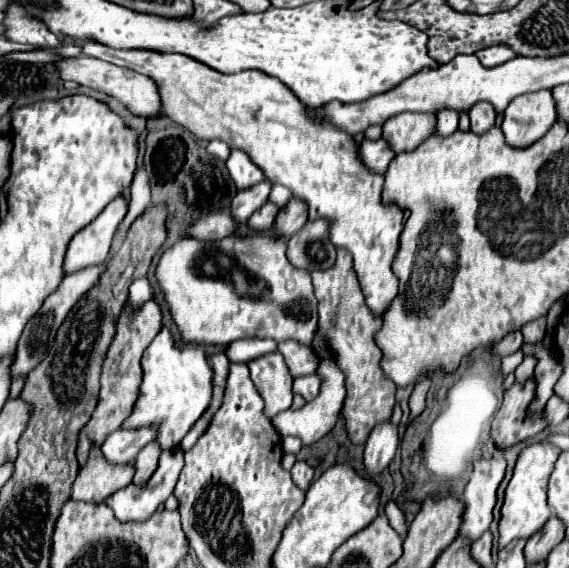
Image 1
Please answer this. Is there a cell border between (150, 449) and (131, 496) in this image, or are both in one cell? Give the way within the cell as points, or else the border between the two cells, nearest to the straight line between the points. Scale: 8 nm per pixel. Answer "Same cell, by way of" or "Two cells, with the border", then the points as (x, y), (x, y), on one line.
Two cells, with the border (132, 483), (137, 486), (144, 486), (149, 482), (157, 469), (162, 451)

